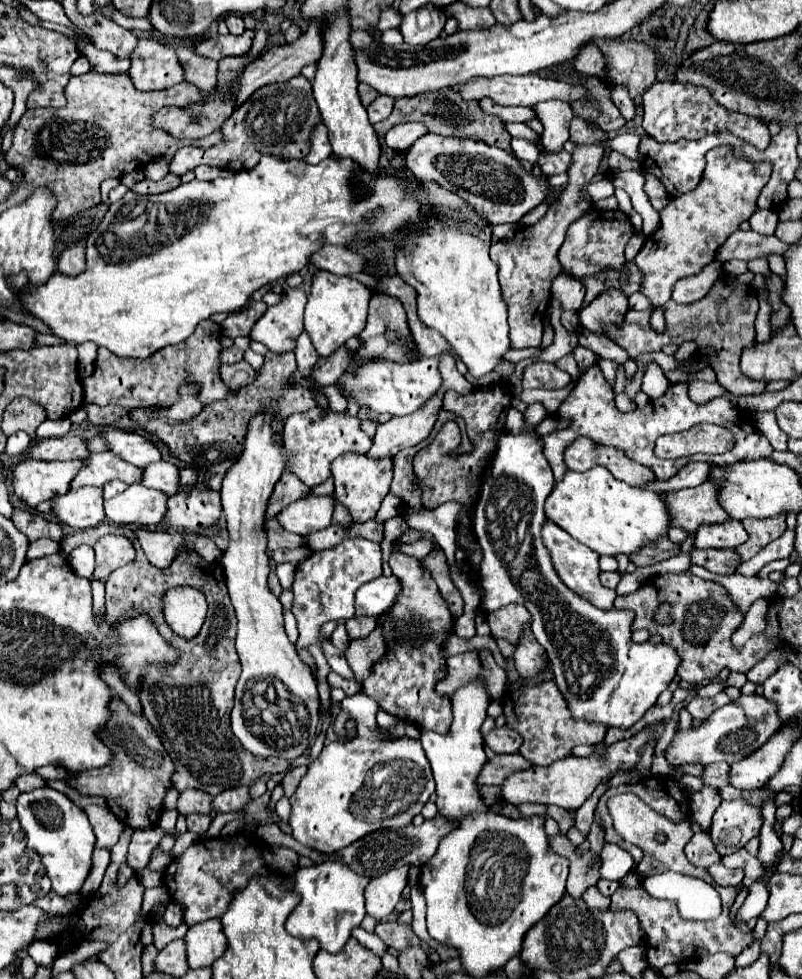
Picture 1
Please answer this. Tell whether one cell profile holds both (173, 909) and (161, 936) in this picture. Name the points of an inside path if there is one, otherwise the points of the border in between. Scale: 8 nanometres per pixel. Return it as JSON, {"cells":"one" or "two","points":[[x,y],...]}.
{"cells":"two","points":[[162,919],[163,921],[165,921],[165,923],[167,923],[167,925],[169,925],[169,927],[172,928],[177,928],[184,922]]}

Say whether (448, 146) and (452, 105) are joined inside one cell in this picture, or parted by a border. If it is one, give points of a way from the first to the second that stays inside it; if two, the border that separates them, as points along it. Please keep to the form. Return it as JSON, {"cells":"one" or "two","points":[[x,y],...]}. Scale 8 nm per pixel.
{"cells":"two","points":[[428,132],[442,136],[475,138],[487,145],[500,147],[502,150],[512,152]]}

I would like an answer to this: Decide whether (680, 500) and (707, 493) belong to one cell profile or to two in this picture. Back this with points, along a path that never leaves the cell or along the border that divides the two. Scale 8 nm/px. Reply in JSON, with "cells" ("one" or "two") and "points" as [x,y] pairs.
{"cells":"one","points":[[683,501]]}

